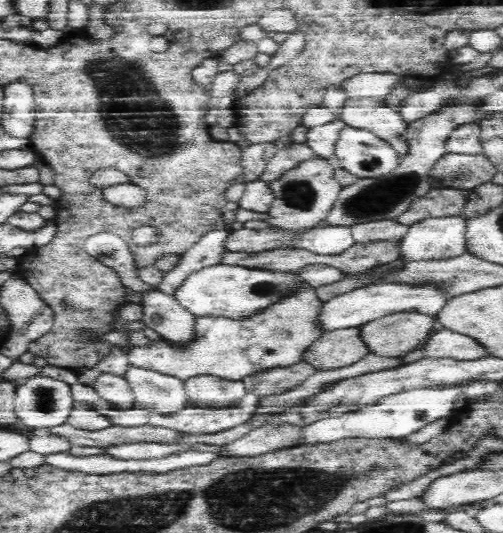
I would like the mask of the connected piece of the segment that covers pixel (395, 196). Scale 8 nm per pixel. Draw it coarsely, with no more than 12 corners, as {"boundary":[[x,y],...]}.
{"boundary":[[455,96],[408,124],[400,167],[341,189],[333,225],[395,219],[431,189],[458,127],[486,98]]}

